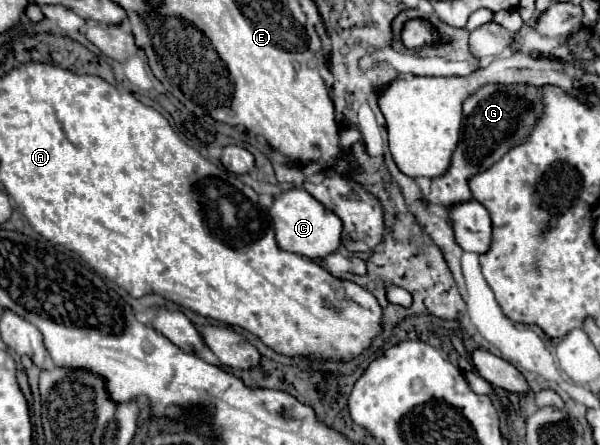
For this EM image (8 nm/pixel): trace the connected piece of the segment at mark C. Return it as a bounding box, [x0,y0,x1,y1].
[270,187,342,259]

